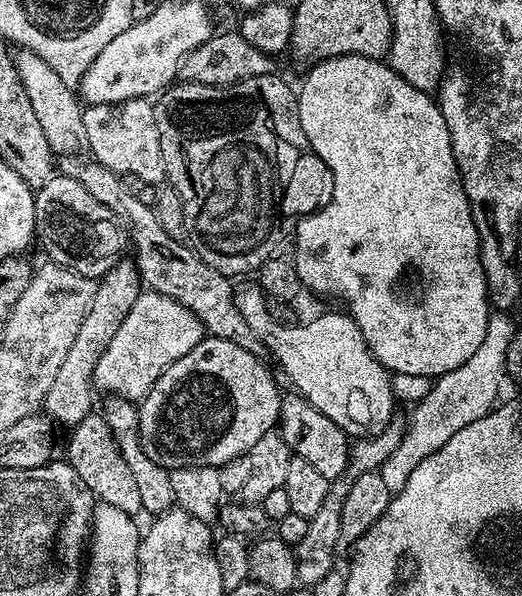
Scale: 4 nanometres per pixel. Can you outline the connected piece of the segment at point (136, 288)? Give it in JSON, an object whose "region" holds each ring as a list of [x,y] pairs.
{"region":[[[120,259],[106,275],[99,277],[93,300],[90,302],[89,309],[86,310],[85,317],[82,318],[78,334],[74,335],[74,342],[66,353],[66,360],[59,367],[58,374],[55,375],[54,382],[46,393],[42,408],[49,420],[57,425],[71,426],[82,422],[82,418],[86,418],[93,411],[94,366],[98,366],[98,358],[106,354],[106,346],[110,346],[110,338],[118,334],[118,326],[122,326],[126,314],[130,314],[141,291],[140,272],[131,259]]]}

